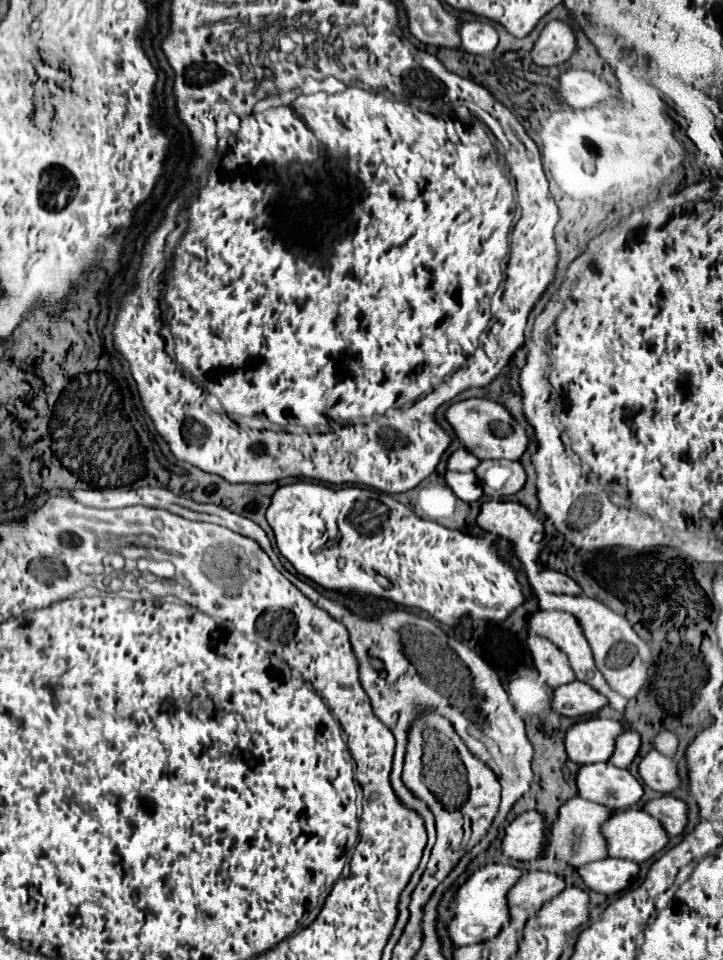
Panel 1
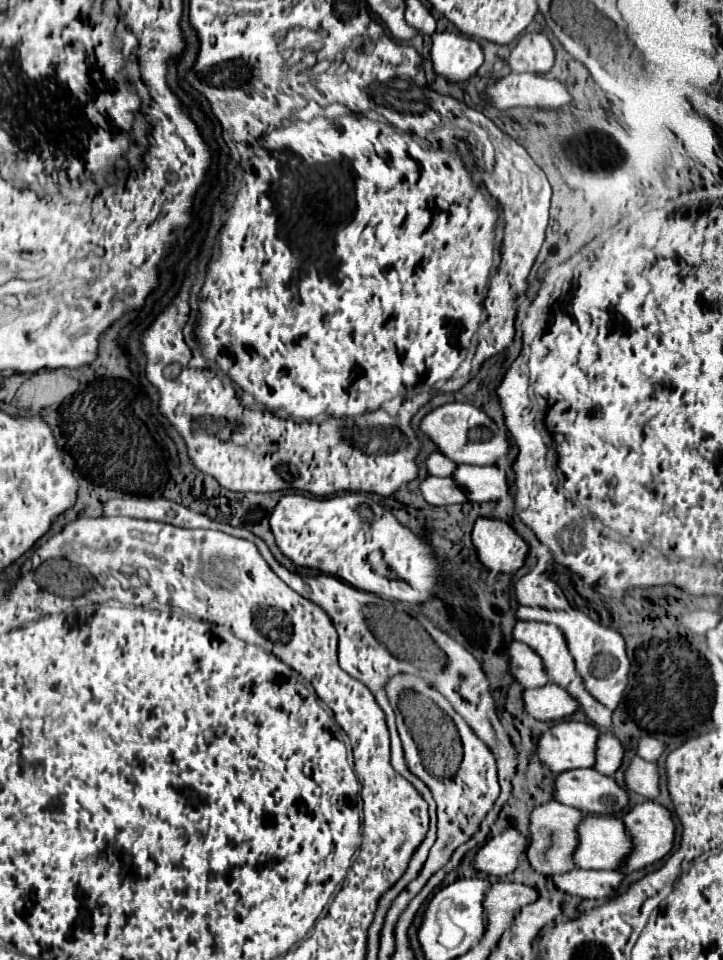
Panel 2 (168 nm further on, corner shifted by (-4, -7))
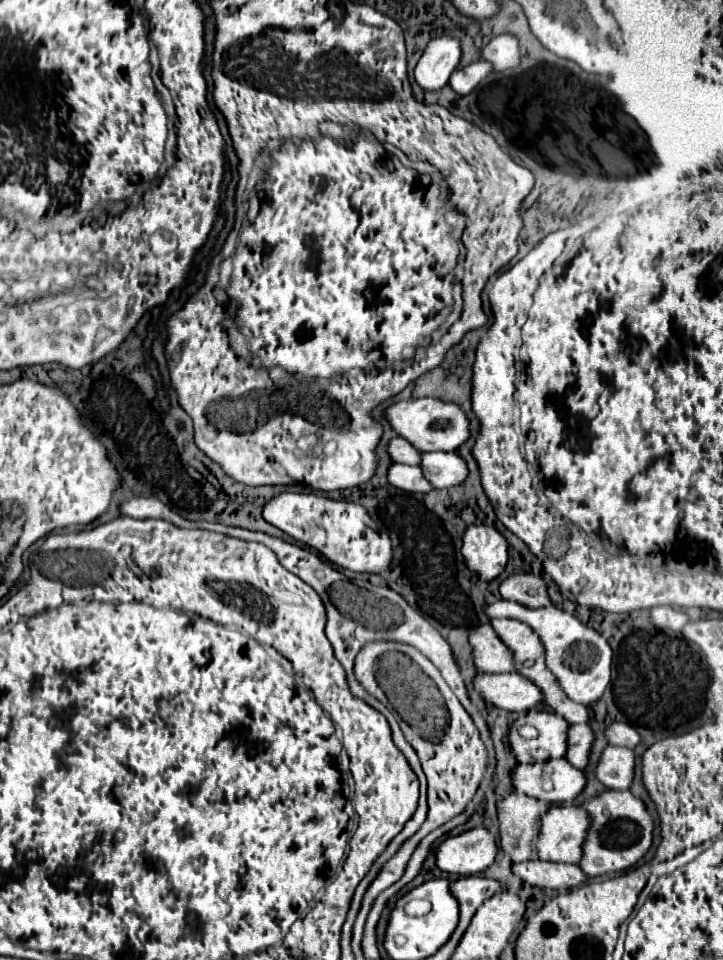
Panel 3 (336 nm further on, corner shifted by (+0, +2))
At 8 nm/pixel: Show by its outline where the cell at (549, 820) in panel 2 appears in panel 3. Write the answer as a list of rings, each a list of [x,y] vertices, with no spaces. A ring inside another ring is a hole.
[[[513,792],[497,804],[501,846],[511,860],[527,862],[537,860],[533,854],[533,838],[537,838],[537,818],[549,810],[551,804],[525,794]]]

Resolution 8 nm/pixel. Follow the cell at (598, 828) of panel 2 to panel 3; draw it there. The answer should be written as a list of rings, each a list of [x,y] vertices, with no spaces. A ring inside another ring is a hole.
[[[553,806],[541,818],[537,856],[551,862],[581,862],[581,846],[589,832],[589,814],[583,806]]]

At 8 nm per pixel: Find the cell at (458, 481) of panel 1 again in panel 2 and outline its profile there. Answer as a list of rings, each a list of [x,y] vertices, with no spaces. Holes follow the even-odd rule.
[[[427,477],[419,483],[419,489],[429,505],[451,505],[451,503],[463,503],[467,501],[461,491],[457,491],[457,485],[451,477]]]

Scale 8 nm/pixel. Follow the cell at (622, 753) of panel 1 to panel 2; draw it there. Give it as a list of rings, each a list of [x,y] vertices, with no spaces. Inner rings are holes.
[[[601,733],[597,739],[597,753],[593,769],[601,775],[613,775],[623,759],[623,747],[613,737],[613,733]]]

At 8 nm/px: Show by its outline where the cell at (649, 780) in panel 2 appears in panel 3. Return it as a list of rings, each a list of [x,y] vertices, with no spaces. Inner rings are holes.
[[[607,746],[597,766],[597,778],[611,790],[629,790],[635,778],[635,752],[621,746]]]

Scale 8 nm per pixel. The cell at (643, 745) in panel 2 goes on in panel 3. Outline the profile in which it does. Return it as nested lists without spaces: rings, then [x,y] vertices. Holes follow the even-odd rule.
[[[615,722],[605,730],[609,744],[613,746],[625,746],[625,748],[635,748],[641,742],[639,732],[629,724],[629,722]]]

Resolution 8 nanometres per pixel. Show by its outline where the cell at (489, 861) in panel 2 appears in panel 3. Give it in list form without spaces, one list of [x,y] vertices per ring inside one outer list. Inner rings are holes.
[[[487,828],[447,836],[437,848],[437,866],[449,874],[473,876],[487,870],[497,858],[495,836]]]

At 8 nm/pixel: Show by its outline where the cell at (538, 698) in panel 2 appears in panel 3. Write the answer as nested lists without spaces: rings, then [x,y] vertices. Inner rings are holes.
[[[517,672],[479,674],[475,688],[487,702],[509,712],[527,712],[543,702],[539,686]]]

